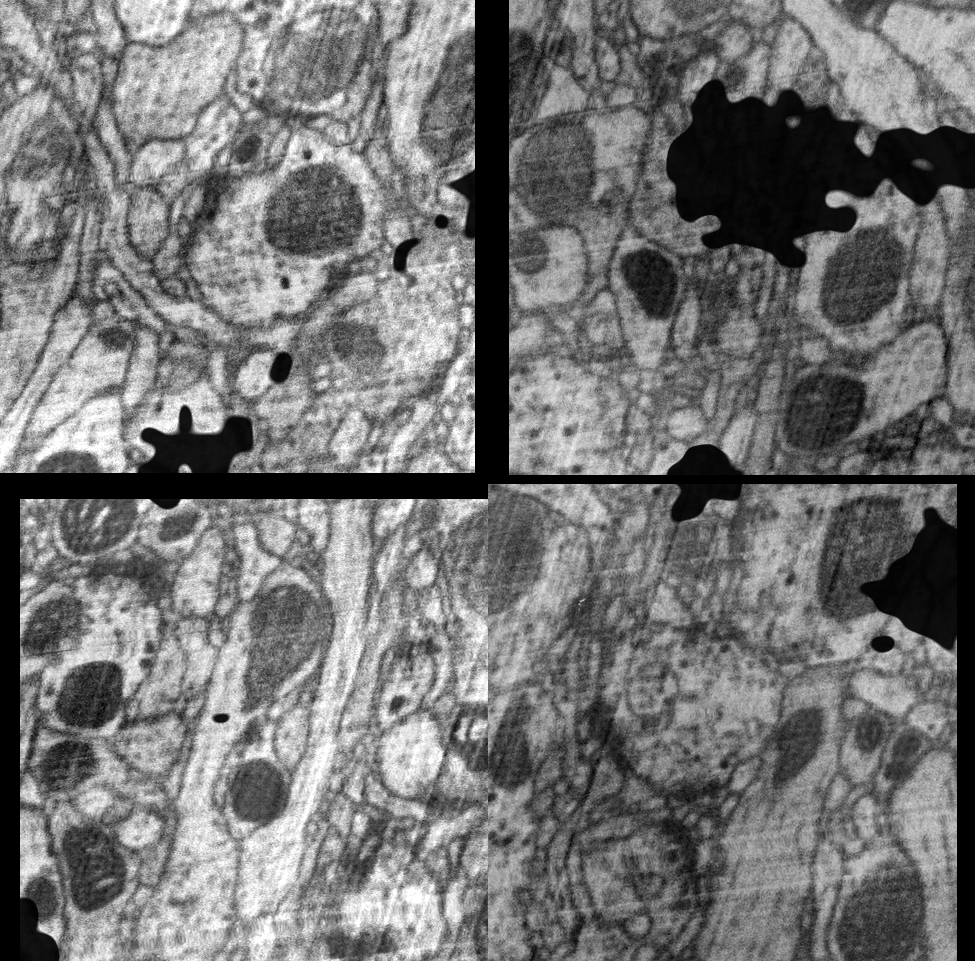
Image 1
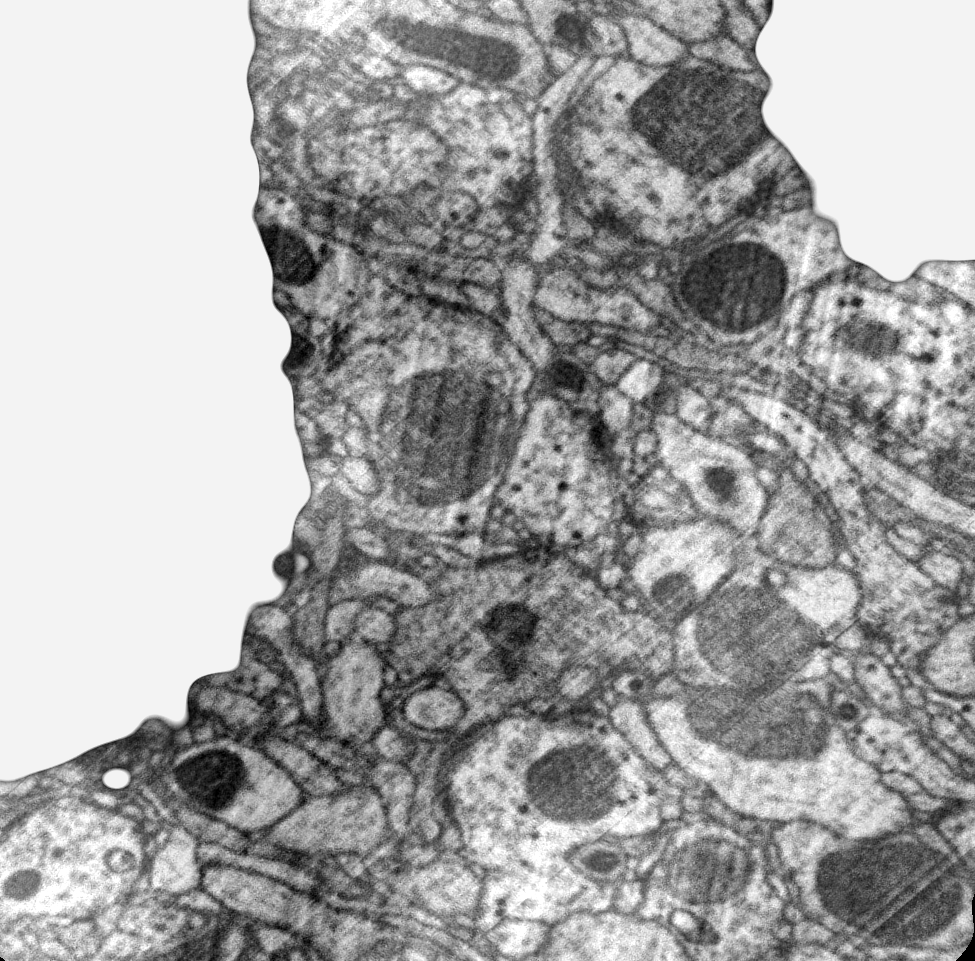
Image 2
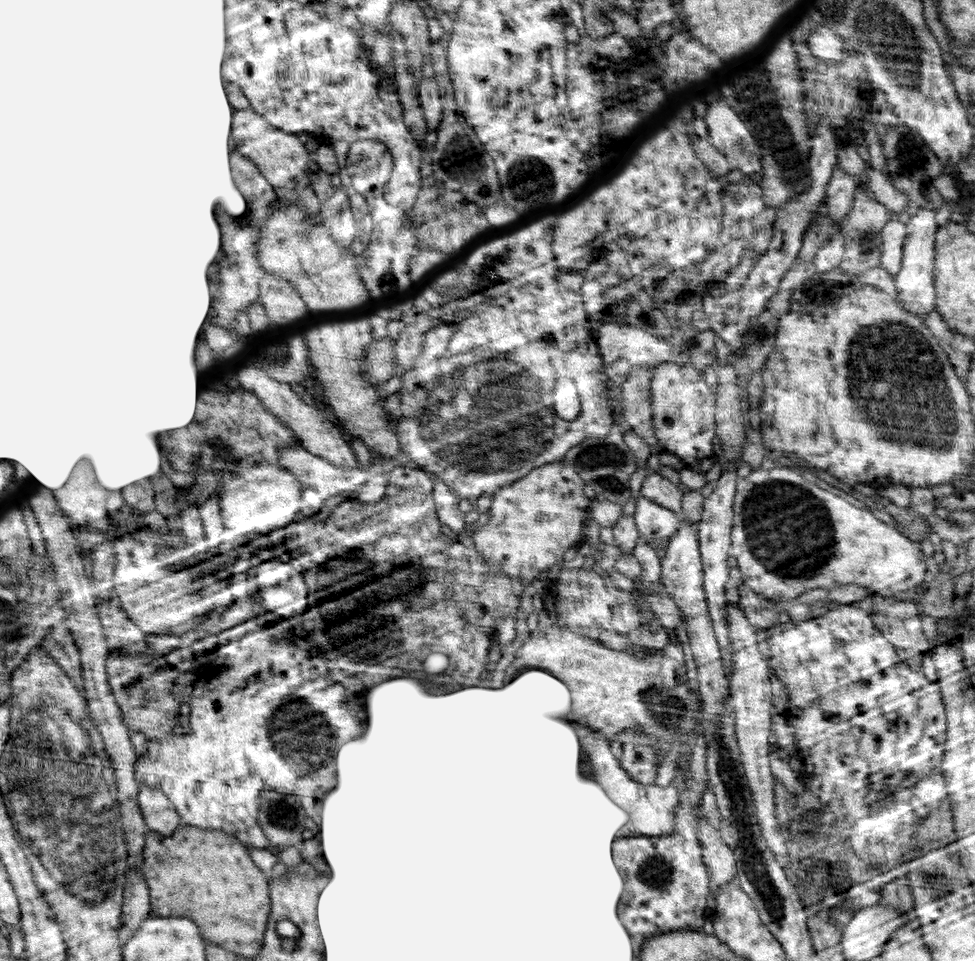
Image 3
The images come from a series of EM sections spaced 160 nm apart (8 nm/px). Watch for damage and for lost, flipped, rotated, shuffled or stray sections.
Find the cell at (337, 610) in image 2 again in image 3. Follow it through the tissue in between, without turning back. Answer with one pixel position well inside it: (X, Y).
(309, 469)

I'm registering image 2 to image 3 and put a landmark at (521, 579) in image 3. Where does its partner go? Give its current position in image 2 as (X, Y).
(593, 523)

